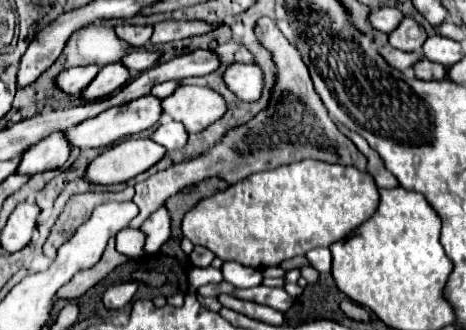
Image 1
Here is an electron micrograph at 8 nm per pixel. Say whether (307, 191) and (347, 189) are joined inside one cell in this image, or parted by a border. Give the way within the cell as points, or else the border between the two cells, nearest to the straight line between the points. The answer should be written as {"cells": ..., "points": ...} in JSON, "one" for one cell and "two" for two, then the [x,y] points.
{"cells":"one","points":[[315,195]]}

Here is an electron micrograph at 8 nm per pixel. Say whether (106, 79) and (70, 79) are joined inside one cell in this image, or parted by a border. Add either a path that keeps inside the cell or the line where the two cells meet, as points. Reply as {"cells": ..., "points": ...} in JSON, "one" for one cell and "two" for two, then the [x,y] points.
{"cells":"two","points":[[81,97],[85,88],[97,77],[100,69]]}

